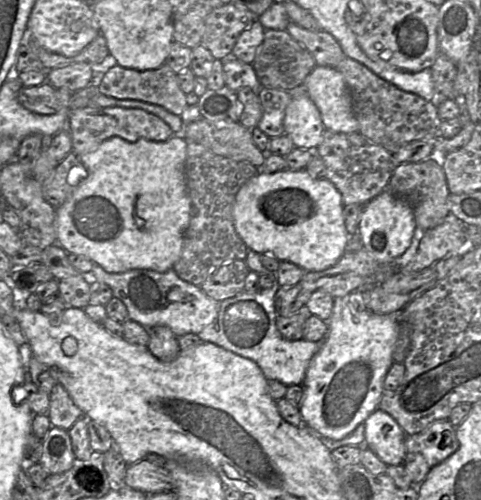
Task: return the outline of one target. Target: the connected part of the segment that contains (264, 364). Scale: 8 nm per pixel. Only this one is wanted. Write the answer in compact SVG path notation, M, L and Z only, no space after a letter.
M249 248L245 262L250 271L274 277L273 286L256 293L243 291L223 301L210 298L199 286L182 280L174 269L164 273L142 269L108 273L100 266L94 265L91 273L84 276L108 285L113 297L121 300L126 306L128 319L143 326L149 335L150 329L156 326L169 327L177 337L193 333L202 342L215 344L253 360L268 381L277 380L287 387L302 385L311 360L323 346L325 338L318 342L285 339L277 328L275 295L280 288L277 274L262 264L261 254Z

